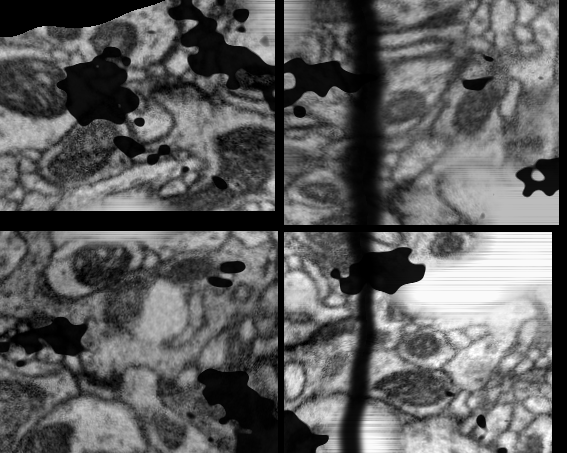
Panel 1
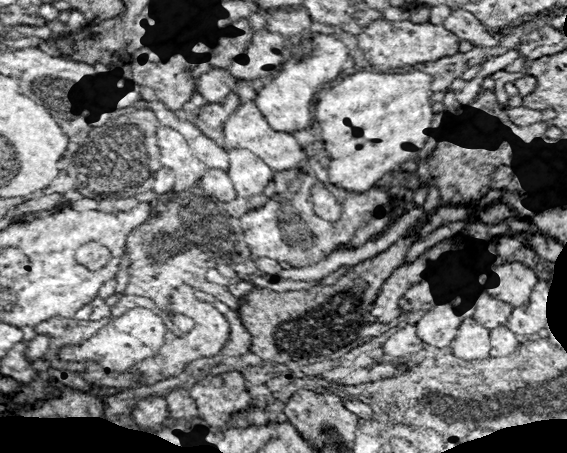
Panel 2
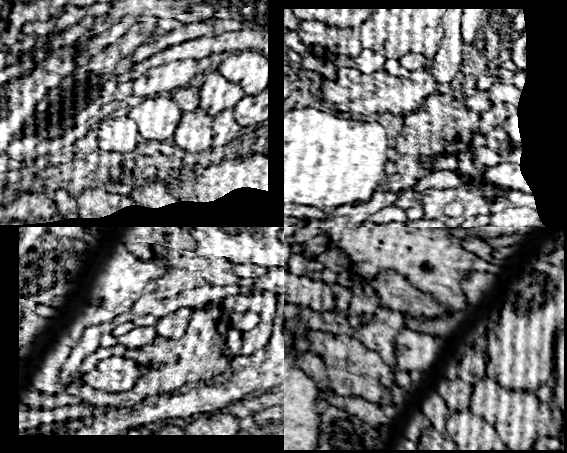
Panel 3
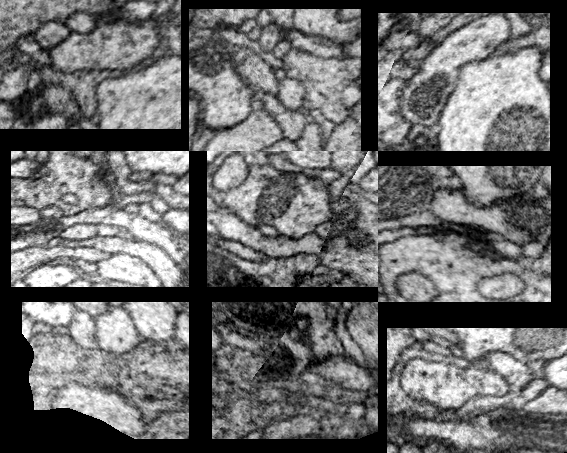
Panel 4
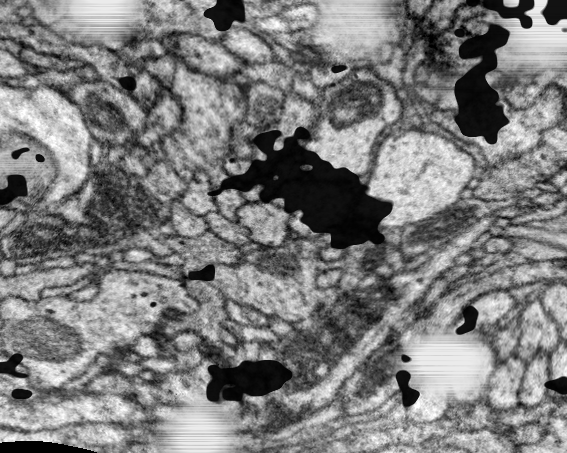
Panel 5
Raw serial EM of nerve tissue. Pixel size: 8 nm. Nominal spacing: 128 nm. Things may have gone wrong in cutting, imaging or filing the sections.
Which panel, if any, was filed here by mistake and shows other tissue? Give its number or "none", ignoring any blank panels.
1

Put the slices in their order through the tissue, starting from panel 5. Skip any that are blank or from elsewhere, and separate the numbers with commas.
5, 3, 4, 2

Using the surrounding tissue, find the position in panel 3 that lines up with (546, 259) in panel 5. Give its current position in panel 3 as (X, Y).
(225, 23)

